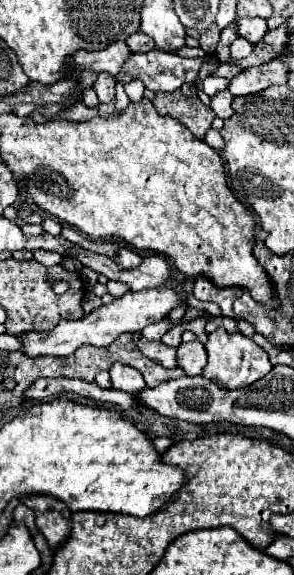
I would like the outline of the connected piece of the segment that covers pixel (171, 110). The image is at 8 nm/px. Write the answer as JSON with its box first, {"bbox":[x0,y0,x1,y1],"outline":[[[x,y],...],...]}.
{"bbox":[153,89,215,139],"outline":[[[181,89],[173,93],[157,93],[153,105],[159,115],[173,117],[181,121],[197,139],[205,139],[205,133],[211,129],[215,111],[199,101],[199,97],[187,97]]]}

